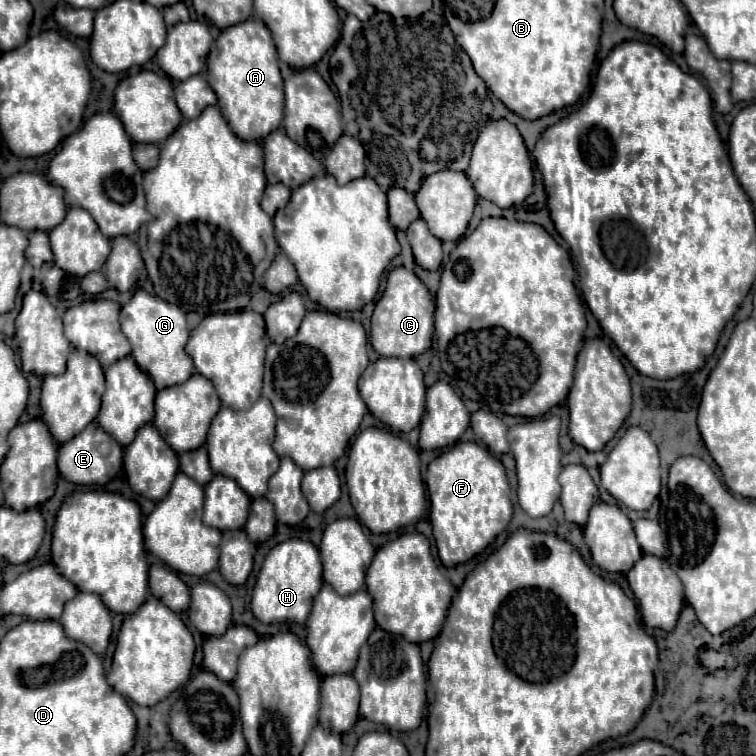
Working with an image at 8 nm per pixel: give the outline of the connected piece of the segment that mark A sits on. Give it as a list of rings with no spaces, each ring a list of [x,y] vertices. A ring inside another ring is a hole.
[[[248,19],[220,33],[208,55],[206,81],[218,95],[222,115],[242,141],[262,141],[268,133],[280,127],[284,111],[284,85],[272,35],[262,21]]]

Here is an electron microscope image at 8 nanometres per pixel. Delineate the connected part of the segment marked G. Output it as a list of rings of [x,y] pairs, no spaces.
[[[138,289],[134,297],[122,307],[120,325],[122,333],[132,345],[134,361],[144,373],[148,373],[154,379],[156,389],[178,385],[194,373],[190,355],[186,355],[184,351],[190,331],[186,325],[186,315],[178,305],[172,305],[160,297],[146,293],[144,289]]]

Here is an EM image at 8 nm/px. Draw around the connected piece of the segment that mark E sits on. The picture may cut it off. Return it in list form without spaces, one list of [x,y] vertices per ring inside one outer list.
[[[90,423],[74,439],[66,441],[58,449],[58,469],[60,475],[78,485],[106,485],[122,469],[122,445],[114,441],[98,423]]]

